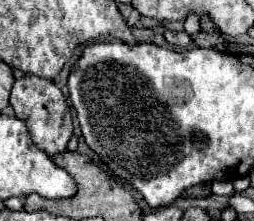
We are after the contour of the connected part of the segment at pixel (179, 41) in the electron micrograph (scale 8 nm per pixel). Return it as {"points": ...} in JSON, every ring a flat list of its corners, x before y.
{"points":[[165,31,165,41,169,45,173,45,173,47,187,47,187,45,191,45,191,39,189,39,189,35,185,31,181,31,181,33]]}

